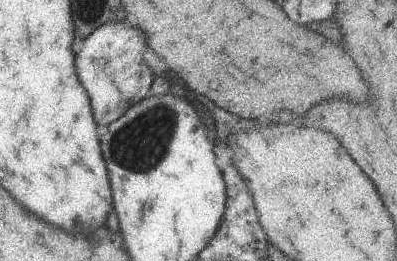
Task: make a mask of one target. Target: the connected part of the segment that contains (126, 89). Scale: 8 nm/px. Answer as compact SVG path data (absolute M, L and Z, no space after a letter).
M107 23L95 29L85 41L81 51L75 55L75 67L79 81L89 93L94 121L98 127L107 127L119 120L131 105L140 103L150 91L151 71L143 61L141 47L145 35L123 23Z

